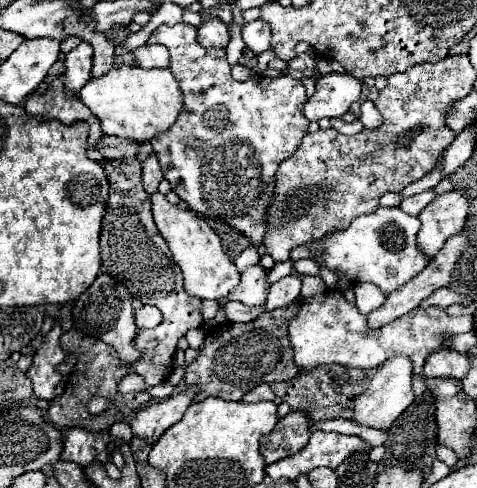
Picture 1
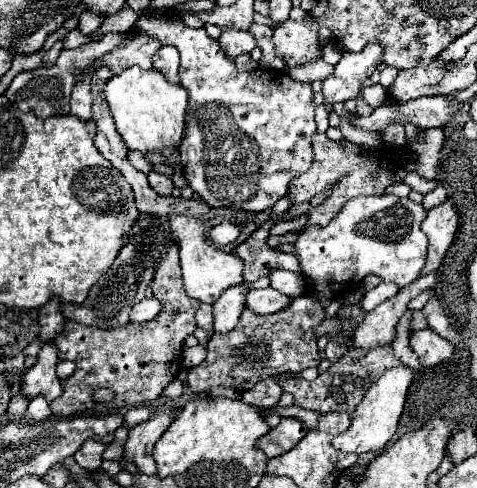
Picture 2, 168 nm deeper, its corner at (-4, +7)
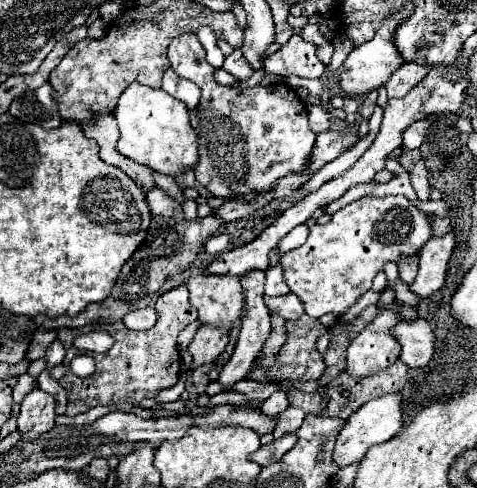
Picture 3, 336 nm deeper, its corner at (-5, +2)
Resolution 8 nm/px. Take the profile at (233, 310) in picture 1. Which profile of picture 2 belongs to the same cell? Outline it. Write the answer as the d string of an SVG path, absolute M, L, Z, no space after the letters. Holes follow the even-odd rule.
M266 287L266 289L250 291L246 297L246 307L254 313L268 315L268 313L278 313L278 311L286 309L290 305L290 301L292 301L292 297L278 293L272 287Z

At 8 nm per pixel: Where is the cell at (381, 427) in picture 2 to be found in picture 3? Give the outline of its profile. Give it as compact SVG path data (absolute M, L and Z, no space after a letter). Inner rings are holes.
M391 392L391 394L379 396L375 400L369 400L355 414L351 414L351 418L345 422L345 426L339 432L337 442L335 442L333 460L341 468L355 464L355 462L361 462L371 446L391 440L393 436L399 434L399 430L401 430L401 394Z

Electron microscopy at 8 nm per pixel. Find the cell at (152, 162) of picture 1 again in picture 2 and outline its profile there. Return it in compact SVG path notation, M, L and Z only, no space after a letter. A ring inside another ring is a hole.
M152 171L152 173L148 173L148 183L150 183L150 187L152 187L158 195L162 195L162 197L170 197L170 195L172 195L174 185L172 185L172 179L166 177L166 175L160 175L160 173Z

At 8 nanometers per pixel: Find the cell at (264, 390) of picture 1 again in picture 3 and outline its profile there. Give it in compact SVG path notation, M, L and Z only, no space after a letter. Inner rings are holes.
M279 390L279 392L271 394L271 396L261 404L259 410L261 410L263 414L267 414L267 416L277 416L277 414L281 414L287 406L289 406L287 396L285 396L283 390Z

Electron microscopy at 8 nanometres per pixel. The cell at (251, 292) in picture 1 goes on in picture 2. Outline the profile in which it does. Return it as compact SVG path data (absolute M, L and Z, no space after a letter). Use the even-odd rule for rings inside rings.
M242 283L226 289L224 295L212 305L216 333L228 333L232 327L236 327L245 308L246 295L248 287L246 283Z

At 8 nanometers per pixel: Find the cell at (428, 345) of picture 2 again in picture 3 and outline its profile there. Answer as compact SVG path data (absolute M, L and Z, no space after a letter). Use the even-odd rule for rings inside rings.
M421 318L415 322L401 320L393 328L393 336L401 344L399 358L411 368L429 364L429 360L435 354L435 334L433 334L429 322L425 322Z

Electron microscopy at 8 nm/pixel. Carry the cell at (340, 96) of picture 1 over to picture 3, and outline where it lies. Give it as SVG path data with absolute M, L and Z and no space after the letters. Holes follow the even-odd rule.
M407 6L405 12L401 10L401 12L397 12L397 16L393 16L393 18L387 18L387 20L383 22L383 26L377 30L375 38L369 40L367 44L361 44L361 46L353 48L353 52L351 52L351 54L347 56L347 60L341 64L341 68L337 70L337 74L339 74L339 88L343 90L345 96L349 96L349 98L361 98L361 96L365 96L365 94L371 92L373 88L383 86L383 84L387 82L389 74L391 74L393 70L397 70L397 68L403 64L403 62L401 62L401 56L397 54L397 48L395 48L393 42L391 42L391 36L393 36L393 26L395 26L397 22L401 22L401 18L405 18L405 14L409 14L409 10L413 10L413 6Z

